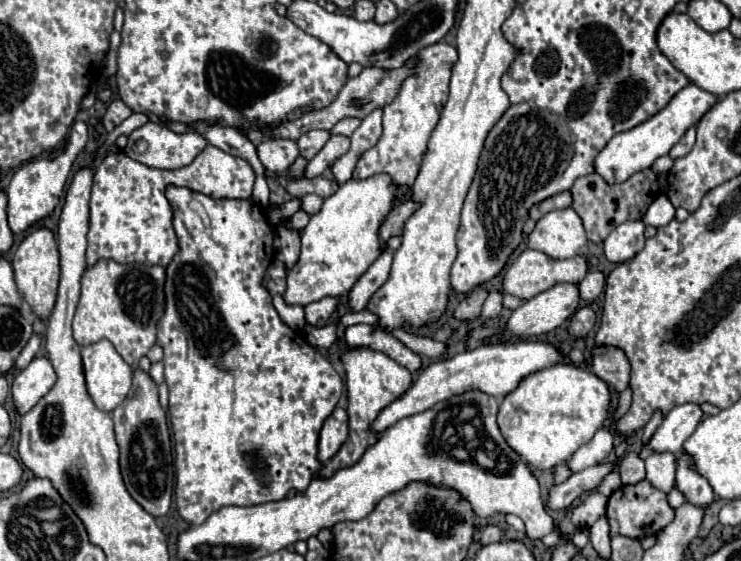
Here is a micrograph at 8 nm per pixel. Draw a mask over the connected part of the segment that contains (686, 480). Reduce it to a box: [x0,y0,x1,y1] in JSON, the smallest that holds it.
[676,452,714,506]

